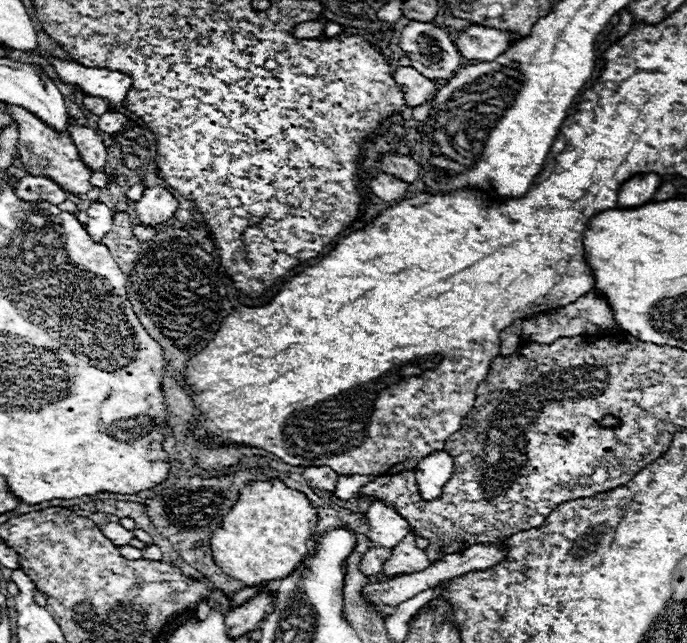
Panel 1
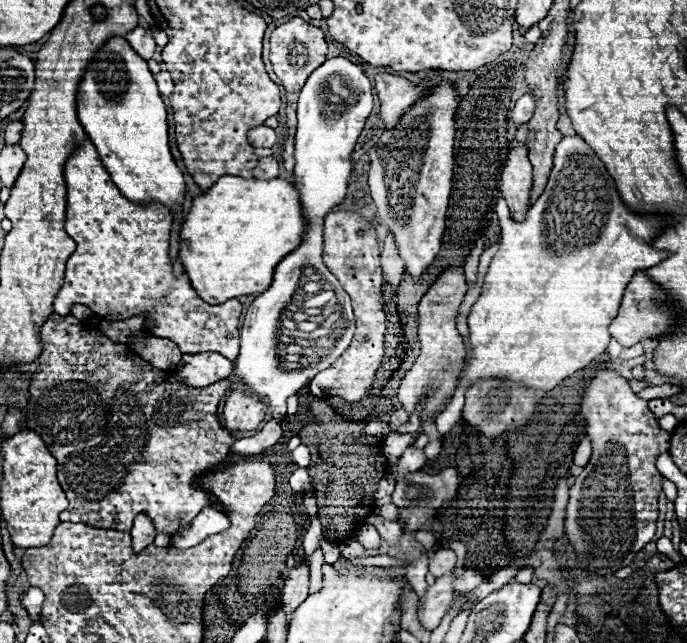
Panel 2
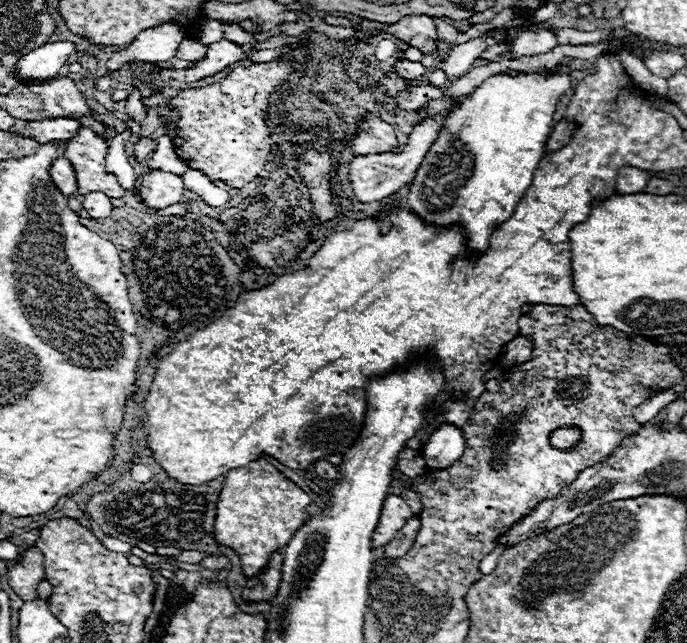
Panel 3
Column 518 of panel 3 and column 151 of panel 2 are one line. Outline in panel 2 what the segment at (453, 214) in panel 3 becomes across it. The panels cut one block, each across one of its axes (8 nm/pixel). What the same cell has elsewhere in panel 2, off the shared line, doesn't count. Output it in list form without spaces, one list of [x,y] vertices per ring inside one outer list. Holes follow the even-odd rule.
[[[120,36],[108,38],[108,42],[96,50],[92,62],[76,94],[76,112],[84,132],[94,142],[114,184],[128,200],[140,204],[156,200],[174,210],[184,202],[184,176],[168,148],[166,106],[160,98],[154,74]]]

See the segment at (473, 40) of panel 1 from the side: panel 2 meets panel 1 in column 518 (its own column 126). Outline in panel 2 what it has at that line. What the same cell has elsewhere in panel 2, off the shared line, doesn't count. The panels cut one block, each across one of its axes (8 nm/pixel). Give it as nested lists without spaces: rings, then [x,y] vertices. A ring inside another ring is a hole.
[[[134,28],[132,32],[126,34],[126,40],[130,42],[130,46],[138,52],[138,56],[142,56],[144,60],[150,60],[154,50],[156,50],[156,42],[154,42],[154,36],[148,28]]]

